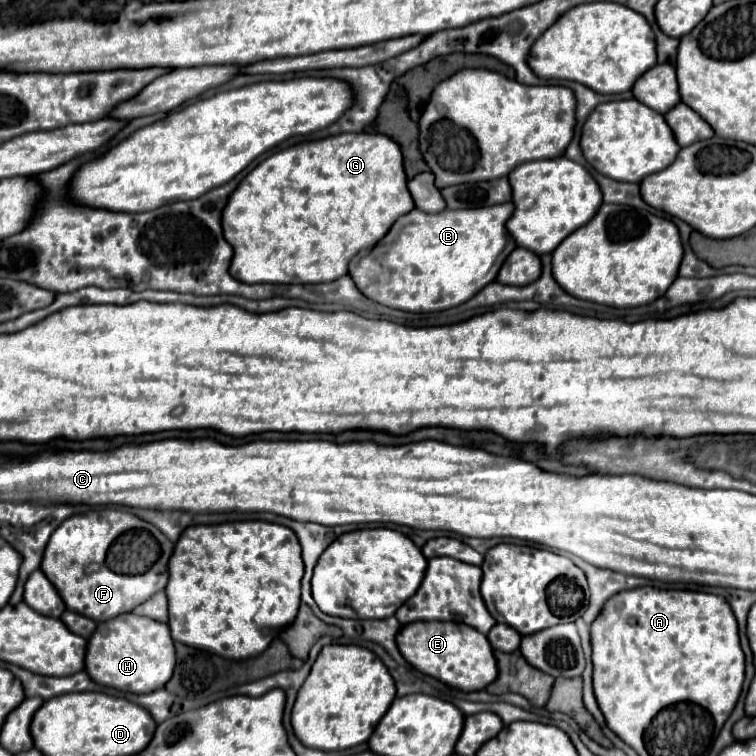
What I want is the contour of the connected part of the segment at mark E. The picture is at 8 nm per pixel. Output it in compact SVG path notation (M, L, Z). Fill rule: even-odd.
M417 621L401 627L397 645L403 657L421 673L439 679L459 691L481 691L497 677L493 647L487 637L465 623L451 621Z

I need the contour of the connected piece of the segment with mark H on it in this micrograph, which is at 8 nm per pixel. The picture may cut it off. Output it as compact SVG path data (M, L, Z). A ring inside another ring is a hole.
M123 613L115 619L97 623L95 633L87 643L85 671L89 677L107 687L131 693L151 693L163 687L175 667L175 647L167 623L147 619L135 613Z

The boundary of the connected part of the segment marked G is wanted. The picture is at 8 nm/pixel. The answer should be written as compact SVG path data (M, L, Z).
M339 133L333 137L325 137L325 139L317 139L317 141L303 141L297 145L291 145L287 149L281 149L273 155L269 155L265 161L261 161L239 185L237 189L229 195L227 205L223 209L221 215L221 227L223 227L223 235L225 241L233 247L233 261L231 261L231 275L237 277L237 281L243 283L329 283L335 281L339 277L343 277L349 269L349 261L361 251L361 249L371 249L373 245L377 245L385 233L391 229L393 221L401 215L405 215L407 211L411 211L413 199L409 195L407 189L407 177L403 171L403 155L399 145L381 133Z

